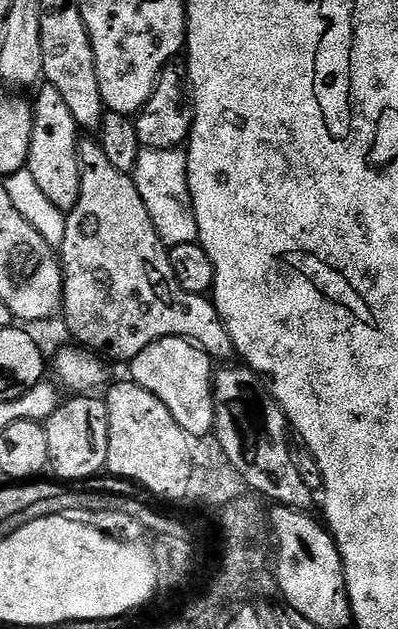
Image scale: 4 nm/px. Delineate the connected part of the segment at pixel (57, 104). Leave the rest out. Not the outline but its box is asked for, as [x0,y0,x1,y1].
[25,84,83,212]

